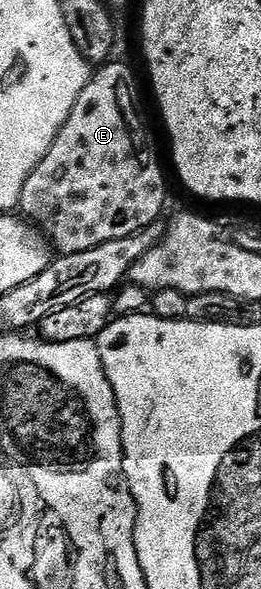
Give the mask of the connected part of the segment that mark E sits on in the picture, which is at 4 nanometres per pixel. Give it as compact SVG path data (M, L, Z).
M107 61L93 71L68 120L64 120L56 140L52 140L52 148L48 148L44 160L40 160L32 176L28 176L18 201L21 213L46 235L59 255L88 252L88 248L96 248L96 244L132 236L132 232L155 225L166 206L166 178L138 115L138 86L134 83L134 74L124 63L114 61Z

